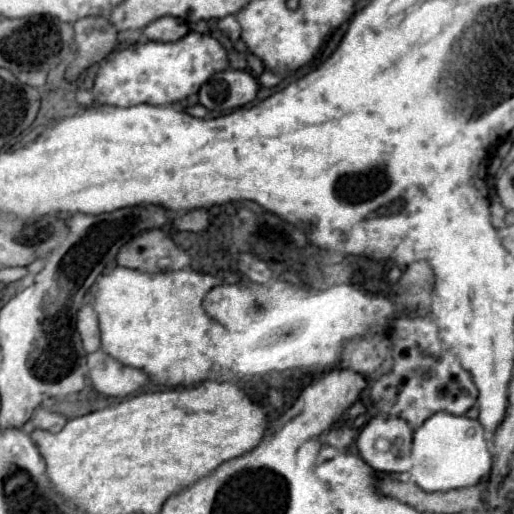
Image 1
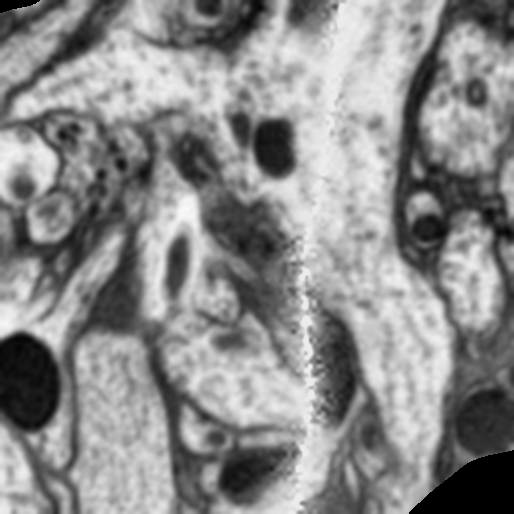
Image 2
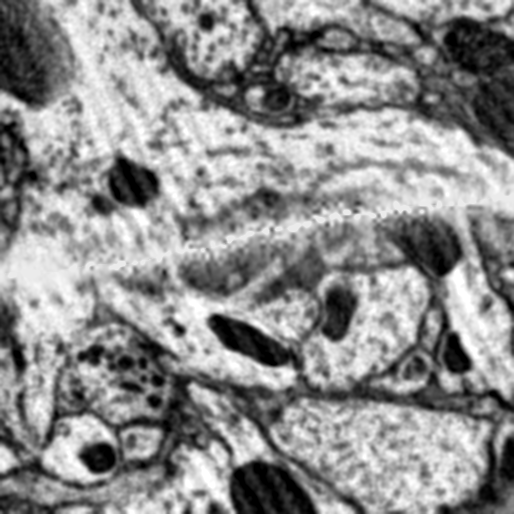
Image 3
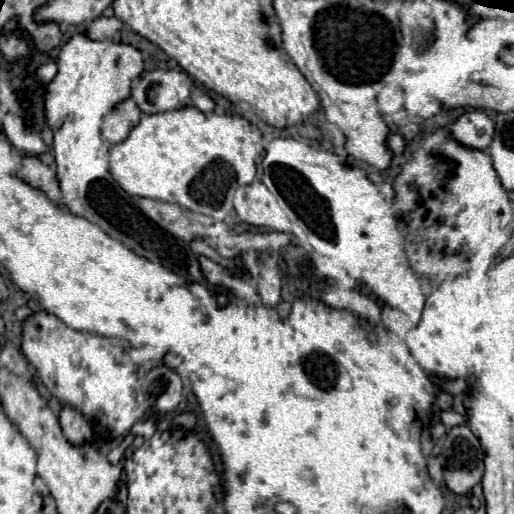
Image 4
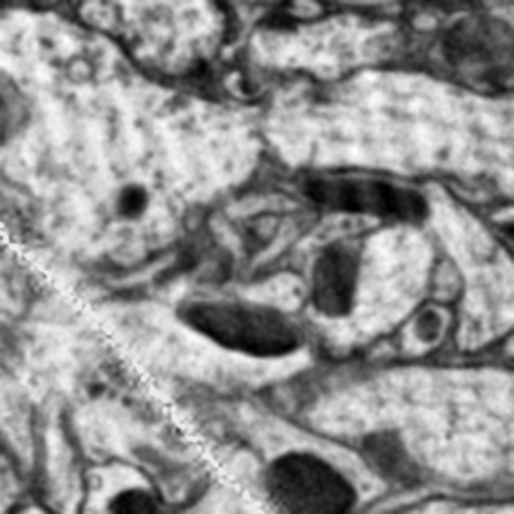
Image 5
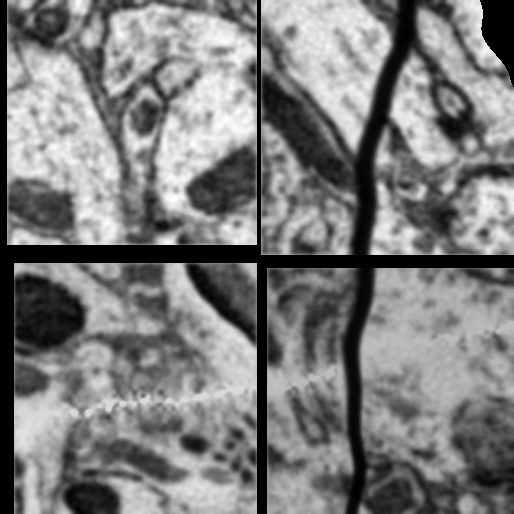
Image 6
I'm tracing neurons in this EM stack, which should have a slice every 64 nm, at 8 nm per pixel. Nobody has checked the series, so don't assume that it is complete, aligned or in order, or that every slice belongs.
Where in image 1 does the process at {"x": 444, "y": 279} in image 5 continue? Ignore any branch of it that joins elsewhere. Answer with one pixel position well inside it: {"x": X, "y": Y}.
{"x": 87, "y": 321}

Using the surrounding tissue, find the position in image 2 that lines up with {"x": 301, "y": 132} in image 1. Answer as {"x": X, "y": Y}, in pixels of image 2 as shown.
{"x": 344, "y": 166}

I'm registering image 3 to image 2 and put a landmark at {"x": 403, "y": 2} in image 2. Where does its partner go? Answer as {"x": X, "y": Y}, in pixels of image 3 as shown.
{"x": 106, "y": 32}

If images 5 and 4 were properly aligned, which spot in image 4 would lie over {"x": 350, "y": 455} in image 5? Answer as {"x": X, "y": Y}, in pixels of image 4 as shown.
{"x": 293, "y": 48}

